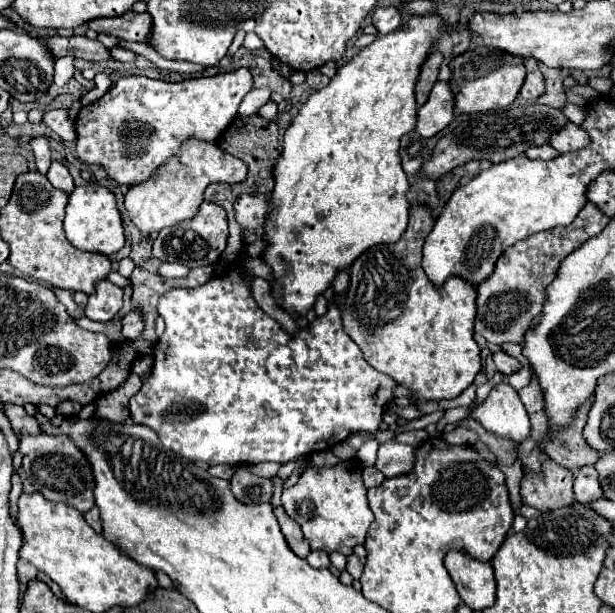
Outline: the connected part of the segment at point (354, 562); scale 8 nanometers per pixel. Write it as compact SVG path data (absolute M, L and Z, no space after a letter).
M355 553L347 557L347 571L351 573L353 579L359 579L361 573L363 573L363 561Z

